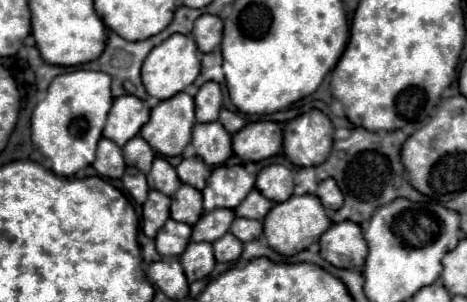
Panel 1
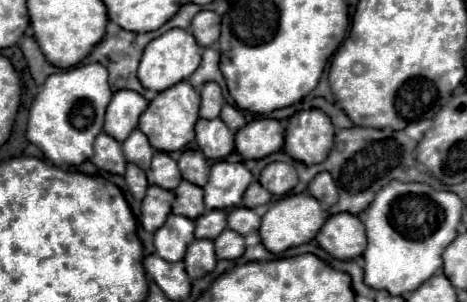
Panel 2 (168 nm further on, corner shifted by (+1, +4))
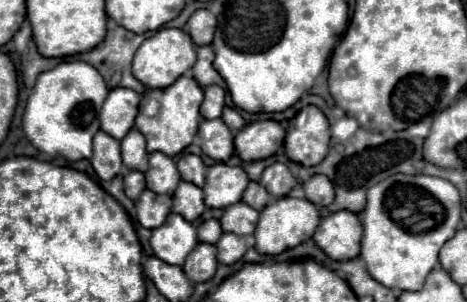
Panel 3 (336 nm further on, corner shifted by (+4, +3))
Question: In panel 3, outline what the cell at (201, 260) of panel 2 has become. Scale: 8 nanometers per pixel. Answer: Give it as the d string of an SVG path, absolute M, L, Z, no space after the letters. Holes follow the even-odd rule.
M198 243L196 249L188 255L182 269L192 283L204 283L214 277L216 267L216 247L210 243Z

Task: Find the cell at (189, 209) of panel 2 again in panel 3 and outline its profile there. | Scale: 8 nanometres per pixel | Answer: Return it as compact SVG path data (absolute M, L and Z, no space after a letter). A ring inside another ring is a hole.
M180 181L174 191L174 205L172 211L182 215L188 221L196 221L204 213L204 191L194 183Z

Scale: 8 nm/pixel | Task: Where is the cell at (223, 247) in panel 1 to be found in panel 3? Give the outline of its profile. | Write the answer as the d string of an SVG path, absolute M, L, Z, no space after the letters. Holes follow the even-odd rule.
M224 233L216 243L216 247L218 247L218 261L224 265L232 265L246 253L246 239L236 233Z

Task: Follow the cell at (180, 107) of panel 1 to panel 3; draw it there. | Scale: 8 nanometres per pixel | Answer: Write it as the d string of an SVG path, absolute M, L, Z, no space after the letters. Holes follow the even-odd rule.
M182 75L180 79L176 79L176 83L172 87L150 89L140 103L140 113L136 117L136 129L146 137L146 151L148 153L160 151L160 153L170 155L170 157L182 153L192 143L192 139L198 131L198 123L200 123L198 109L200 109L202 99L204 99L204 91L196 83L196 79L190 75ZM150 101L158 105L158 111L148 115L146 105Z

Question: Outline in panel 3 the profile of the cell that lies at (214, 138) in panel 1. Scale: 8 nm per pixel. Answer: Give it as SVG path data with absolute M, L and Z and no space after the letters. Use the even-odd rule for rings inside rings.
M204 119L196 133L196 145L200 145L204 155L208 155L214 161L228 161L232 157L234 153L232 139L234 137L222 119L214 121Z

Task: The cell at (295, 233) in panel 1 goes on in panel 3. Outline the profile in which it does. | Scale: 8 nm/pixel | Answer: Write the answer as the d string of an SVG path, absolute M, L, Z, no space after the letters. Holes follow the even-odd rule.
M282 197L270 203L260 211L260 219L254 231L256 239L256 251L262 255L278 255L286 249L292 249L306 239L310 239L320 223L320 213L314 203L308 203L308 199L294 199L294 197Z

